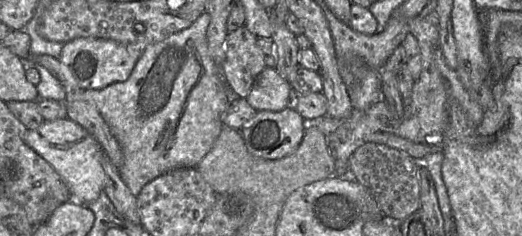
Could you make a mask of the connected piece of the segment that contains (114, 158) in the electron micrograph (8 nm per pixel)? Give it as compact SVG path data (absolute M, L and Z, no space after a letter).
M31 55L28 64L37 63L47 68L65 91L67 118L78 123L101 145L111 163L118 169L123 164L123 153L115 137L94 103L86 97L70 70L58 58L49 55Z

